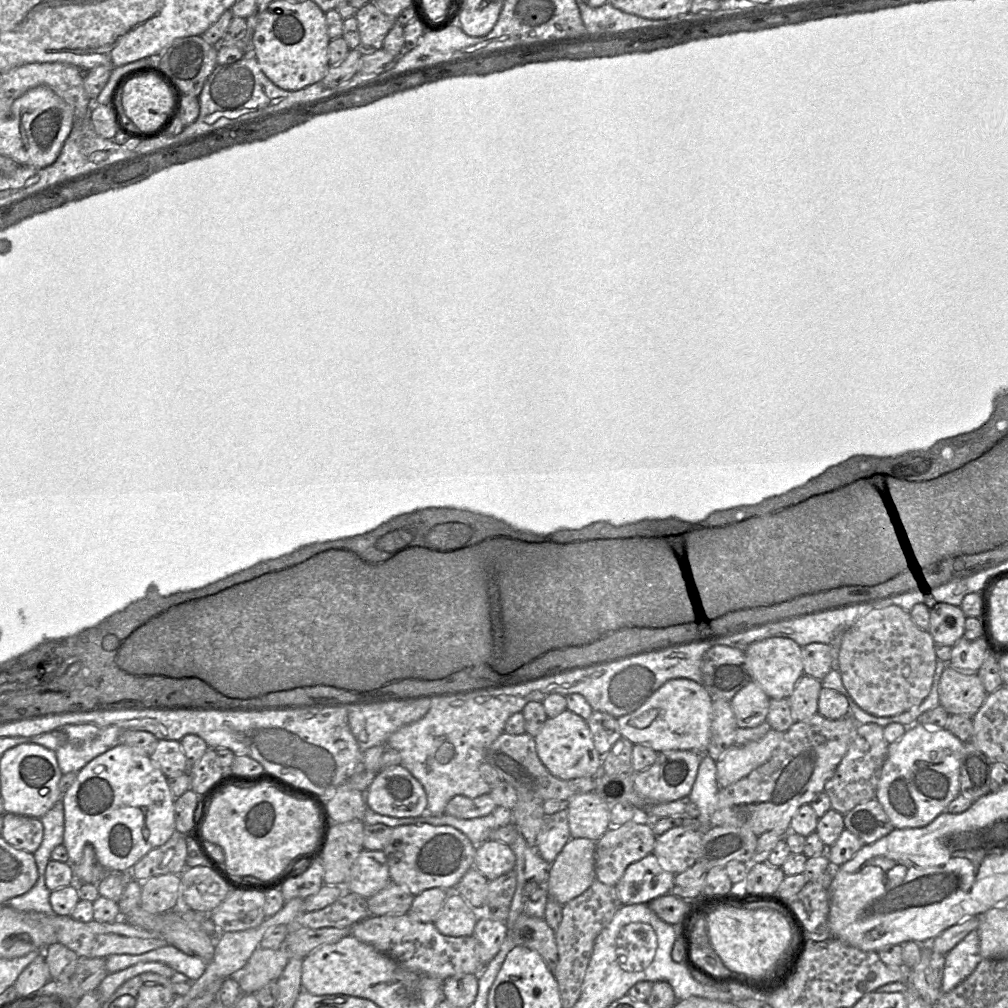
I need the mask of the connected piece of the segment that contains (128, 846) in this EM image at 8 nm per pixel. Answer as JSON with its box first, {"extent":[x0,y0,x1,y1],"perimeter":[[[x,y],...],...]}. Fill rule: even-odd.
{"extent":[62,744,176,872],"perimeter":[[[118,744],[86,764],[73,784],[62,795],[64,806],[64,838],[70,864],[80,862],[87,844],[94,848],[98,862],[110,872],[128,872],[148,852],[165,844],[176,831],[175,798],[167,777],[150,756]]]}

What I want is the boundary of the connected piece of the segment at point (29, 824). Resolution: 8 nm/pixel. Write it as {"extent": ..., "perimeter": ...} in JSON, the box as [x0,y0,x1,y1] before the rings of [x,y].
{"extent":[1,813,44,853],"perimeter":[[[4,813],[1,837],[16,849],[34,853],[41,845],[44,827],[40,818]]]}

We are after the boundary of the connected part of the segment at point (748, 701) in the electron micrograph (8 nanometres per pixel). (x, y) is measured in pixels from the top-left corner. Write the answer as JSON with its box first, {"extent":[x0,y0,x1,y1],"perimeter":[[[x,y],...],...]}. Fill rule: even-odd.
{"extent":[730,681,770,728],"perimeter":[[[750,681],[730,701],[739,728],[755,728],[766,722],[770,698],[754,681]]]}

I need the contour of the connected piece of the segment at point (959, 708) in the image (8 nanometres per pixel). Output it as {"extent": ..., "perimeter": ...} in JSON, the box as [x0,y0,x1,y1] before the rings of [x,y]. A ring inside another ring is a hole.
{"extent":[939,665,988,718],"perimeter":[[[947,665],[939,682],[939,705],[951,715],[972,718],[988,693],[977,673],[964,673]]]}

